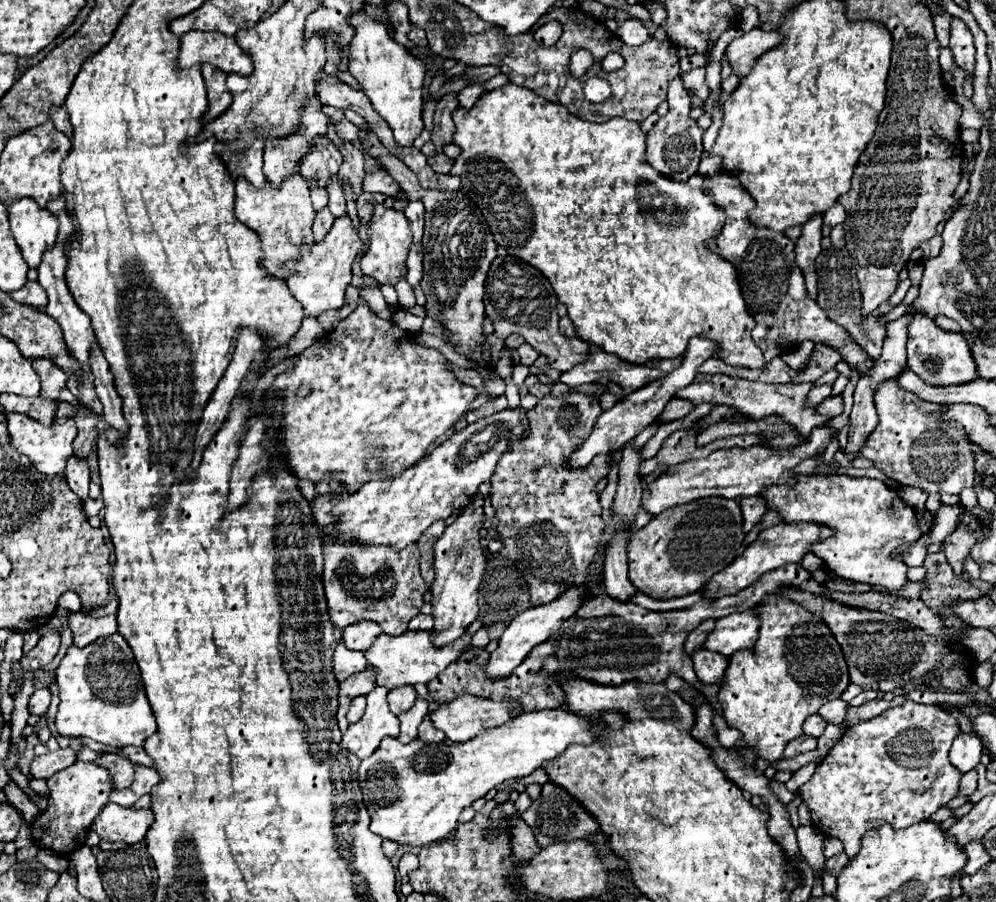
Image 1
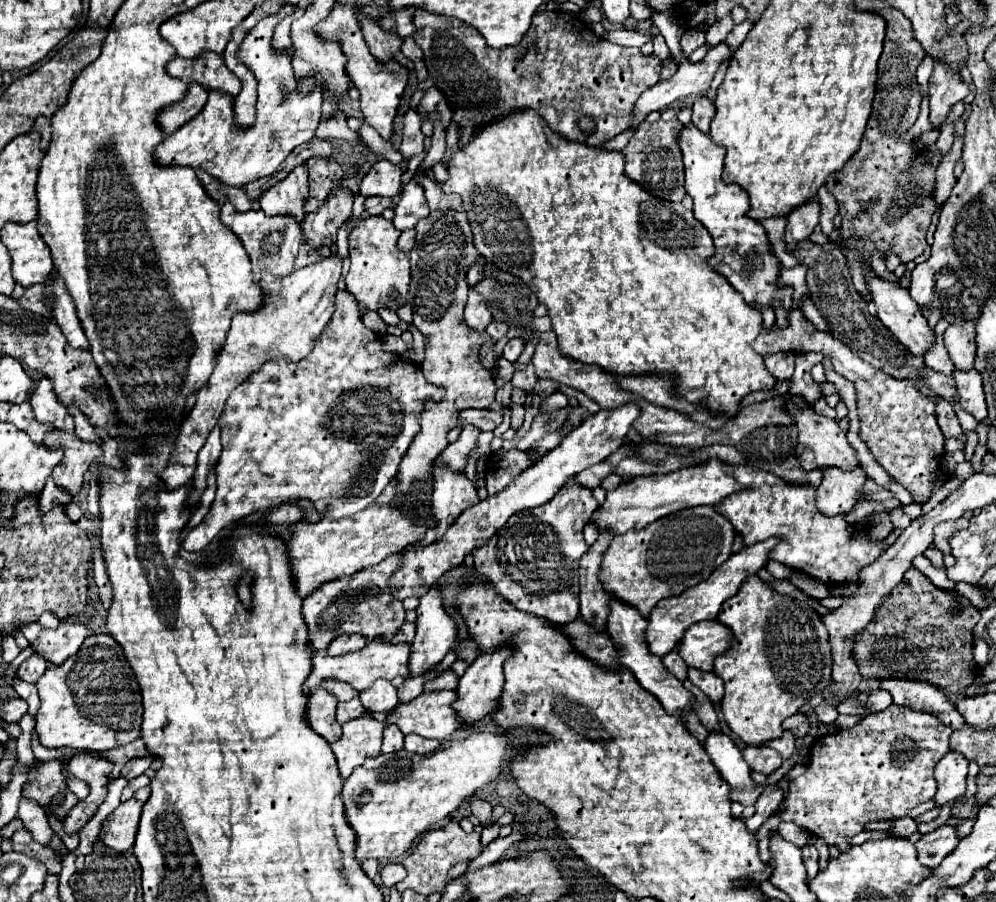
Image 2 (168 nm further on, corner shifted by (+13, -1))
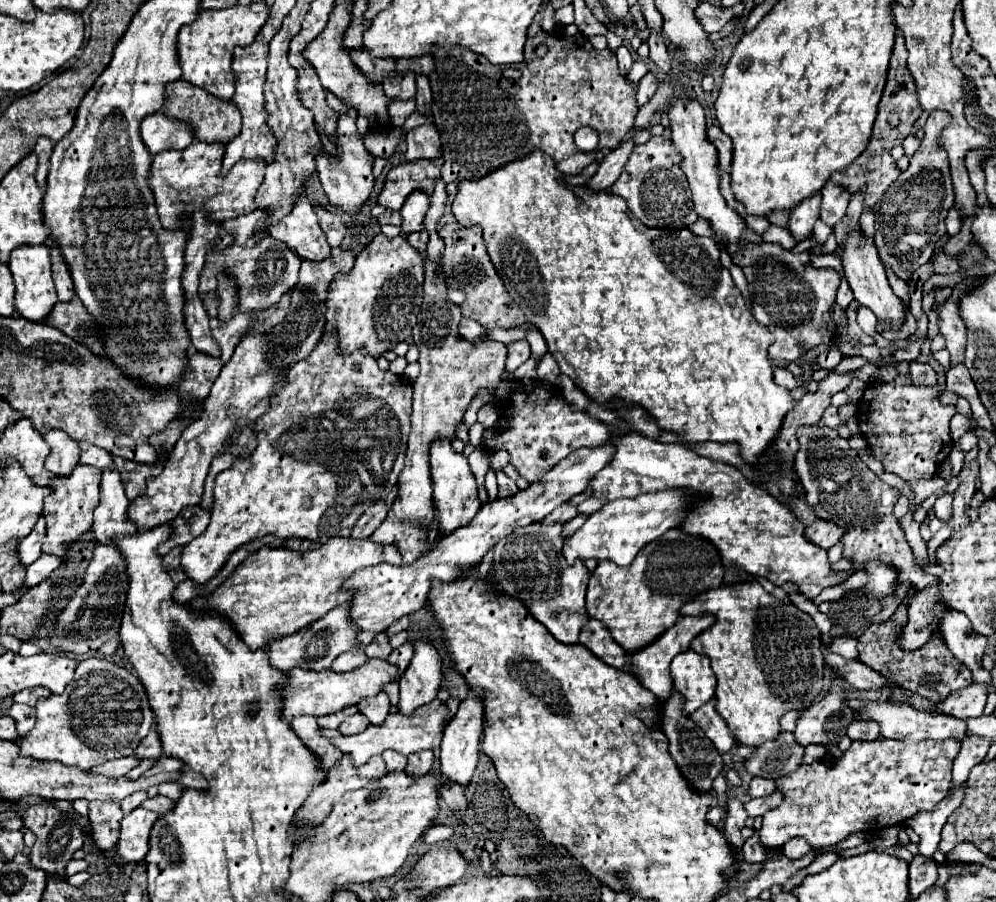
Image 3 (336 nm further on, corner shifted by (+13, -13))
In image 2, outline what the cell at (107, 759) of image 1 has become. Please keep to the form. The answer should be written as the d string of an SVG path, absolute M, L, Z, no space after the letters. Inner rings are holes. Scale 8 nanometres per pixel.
M142 757L142 759L130 759L124 769L122 769L122 777L128 777L128 779L134 779L138 775L142 775L144 771L150 767L150 763L154 757Z

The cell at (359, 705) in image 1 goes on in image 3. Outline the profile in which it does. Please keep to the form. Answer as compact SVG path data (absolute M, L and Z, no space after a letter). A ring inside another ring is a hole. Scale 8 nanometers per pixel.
M354 713L344 719L344 723L338 727L338 731L342 735L356 735L356 733L362 733L368 725L370 725L370 721L366 721L366 717L362 713Z

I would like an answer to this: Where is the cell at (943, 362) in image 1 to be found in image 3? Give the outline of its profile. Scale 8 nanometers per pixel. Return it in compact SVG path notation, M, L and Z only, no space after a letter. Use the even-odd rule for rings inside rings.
M852 231L846 239L844 239L844 255L842 255L842 265L844 265L844 277L850 283L850 289L854 291L854 299L862 305L866 305L878 321L888 323L890 327L896 327L896 321L900 325L904 325L906 321L906 305L902 299L898 299L892 291L892 287L888 285L886 273L884 273L884 265L878 257L878 251L874 247L874 241L868 239L866 235L862 235L860 231Z

